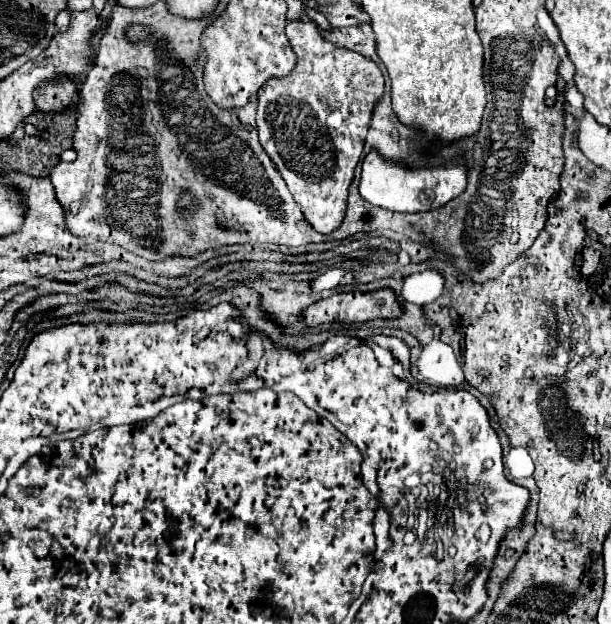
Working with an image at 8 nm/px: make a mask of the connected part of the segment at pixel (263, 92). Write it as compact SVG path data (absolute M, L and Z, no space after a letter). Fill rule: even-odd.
M290 21L286 25L286 35L294 53L298 55L296 69L284 79L270 79L258 91L258 137L266 155L272 159L282 179L286 181L294 201L302 209L306 221L318 233L332 233L340 227L346 215L348 185L354 177L354 169L364 149L364 139L370 127L372 111L384 93L384 77L378 65L360 53L338 47L320 35L316 23Z

